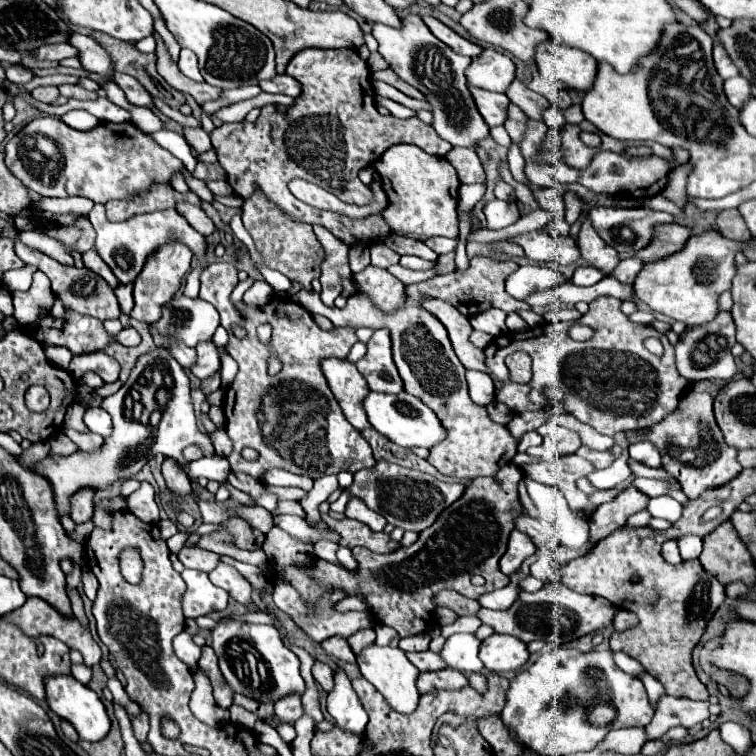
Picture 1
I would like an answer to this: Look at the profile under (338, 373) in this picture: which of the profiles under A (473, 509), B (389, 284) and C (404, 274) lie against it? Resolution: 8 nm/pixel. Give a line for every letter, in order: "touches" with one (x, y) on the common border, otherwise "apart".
A: apart
B: apart
C: apart

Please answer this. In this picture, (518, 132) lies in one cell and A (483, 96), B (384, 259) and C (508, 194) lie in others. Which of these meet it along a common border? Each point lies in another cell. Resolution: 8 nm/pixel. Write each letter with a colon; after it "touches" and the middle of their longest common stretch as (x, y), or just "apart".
A: touches (506, 113)
B: apart
C: apart

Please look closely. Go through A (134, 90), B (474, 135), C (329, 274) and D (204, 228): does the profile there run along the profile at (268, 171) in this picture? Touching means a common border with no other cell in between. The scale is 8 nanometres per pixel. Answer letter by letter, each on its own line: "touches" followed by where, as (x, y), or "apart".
A: apart
B: touches (440, 135)
C: touches (332, 234)
D: apart

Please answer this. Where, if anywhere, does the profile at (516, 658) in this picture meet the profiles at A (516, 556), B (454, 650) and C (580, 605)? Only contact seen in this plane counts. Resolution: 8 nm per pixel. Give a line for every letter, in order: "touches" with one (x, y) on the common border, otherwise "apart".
A: apart
B: touches (479, 656)
C: touches (512, 636)

